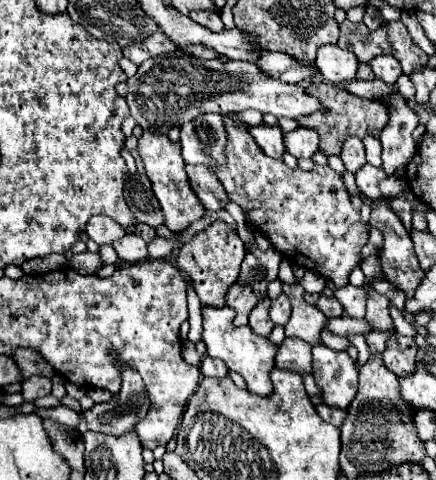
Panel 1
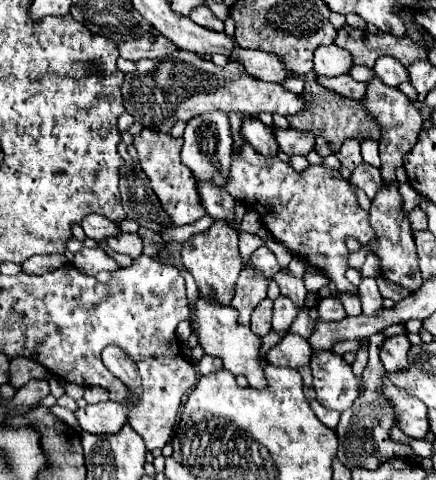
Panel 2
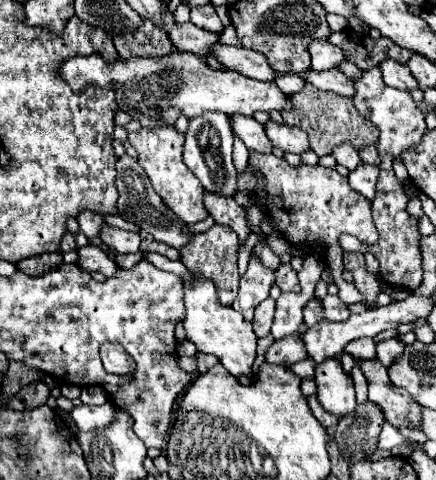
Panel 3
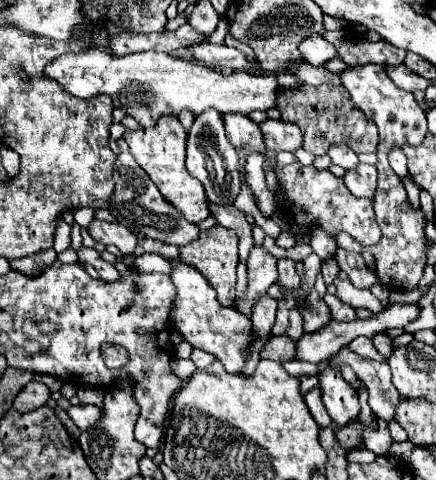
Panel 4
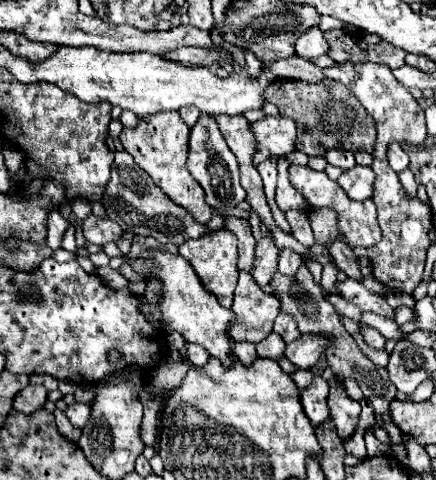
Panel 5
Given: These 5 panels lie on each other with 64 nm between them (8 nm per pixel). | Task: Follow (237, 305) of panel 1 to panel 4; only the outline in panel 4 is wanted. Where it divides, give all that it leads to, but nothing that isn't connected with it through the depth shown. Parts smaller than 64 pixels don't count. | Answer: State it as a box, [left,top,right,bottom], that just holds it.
[236,246,278,316]

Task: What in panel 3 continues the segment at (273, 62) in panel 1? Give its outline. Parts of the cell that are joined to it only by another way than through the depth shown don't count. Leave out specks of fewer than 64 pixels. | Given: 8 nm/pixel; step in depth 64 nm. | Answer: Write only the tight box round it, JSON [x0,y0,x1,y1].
[210,42,276,80]

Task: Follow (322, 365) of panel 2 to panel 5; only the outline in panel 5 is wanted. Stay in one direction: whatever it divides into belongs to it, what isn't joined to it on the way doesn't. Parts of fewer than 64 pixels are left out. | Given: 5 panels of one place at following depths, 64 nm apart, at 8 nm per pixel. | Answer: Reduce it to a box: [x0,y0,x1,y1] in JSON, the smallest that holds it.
[328,378,360,440]

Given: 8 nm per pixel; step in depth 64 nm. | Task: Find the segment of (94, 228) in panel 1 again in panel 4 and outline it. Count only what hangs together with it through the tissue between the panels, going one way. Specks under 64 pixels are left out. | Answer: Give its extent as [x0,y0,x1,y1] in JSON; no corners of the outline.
[74,208,94,228]

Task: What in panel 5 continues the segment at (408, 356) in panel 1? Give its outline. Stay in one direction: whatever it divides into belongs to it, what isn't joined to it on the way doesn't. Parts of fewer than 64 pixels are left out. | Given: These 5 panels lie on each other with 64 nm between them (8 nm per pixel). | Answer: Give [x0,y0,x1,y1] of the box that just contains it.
[362,326,386,350]

